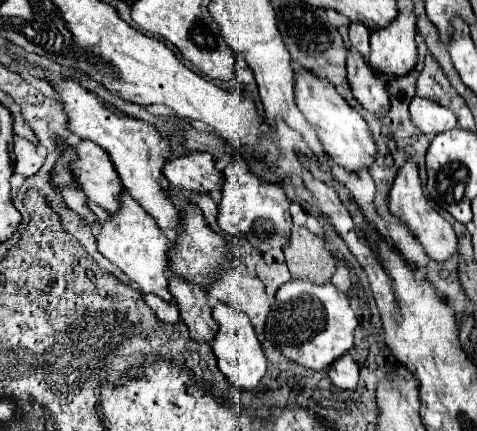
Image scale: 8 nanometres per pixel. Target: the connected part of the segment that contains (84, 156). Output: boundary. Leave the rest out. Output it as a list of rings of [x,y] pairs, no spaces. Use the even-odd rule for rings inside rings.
[[[83,140],[77,146],[77,152],[79,160],[77,164],[73,164],[73,172],[85,196],[91,202],[103,206],[105,210],[117,212],[123,186],[119,184],[121,178],[117,176],[117,170],[113,168],[109,154],[89,140]]]

